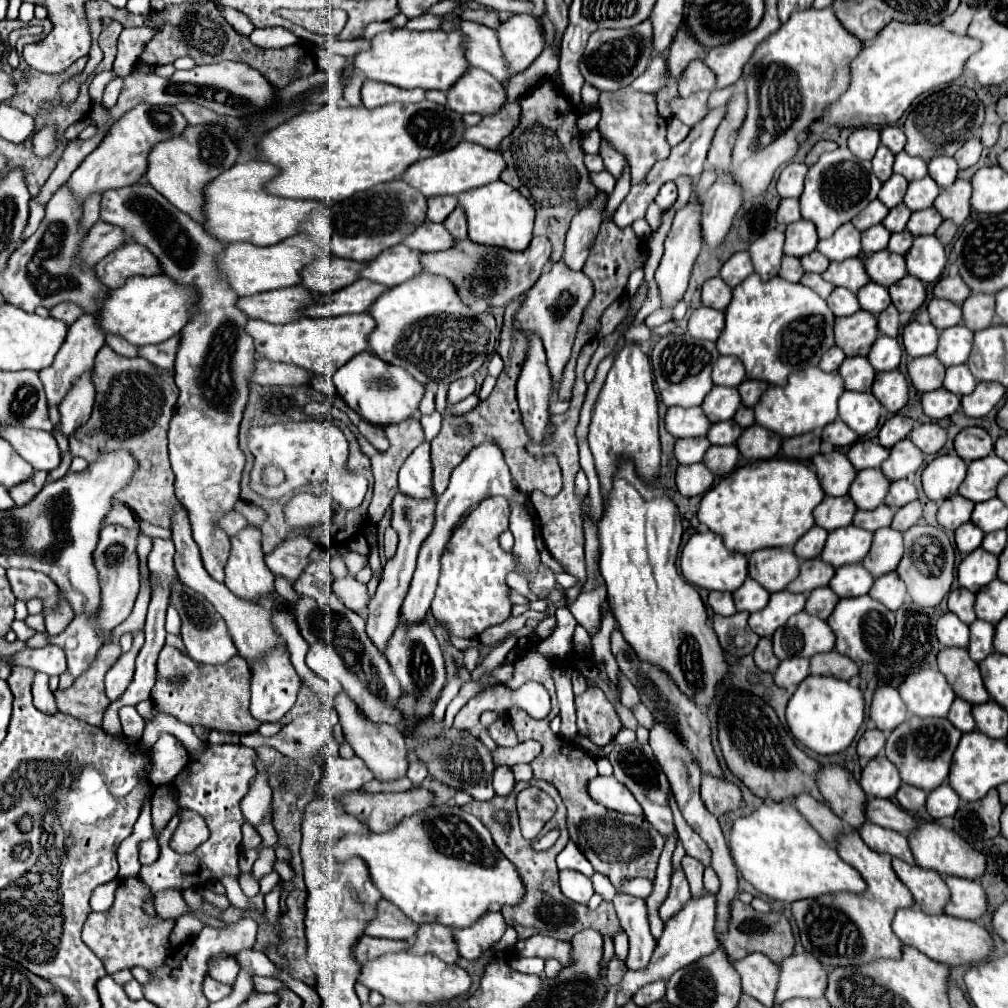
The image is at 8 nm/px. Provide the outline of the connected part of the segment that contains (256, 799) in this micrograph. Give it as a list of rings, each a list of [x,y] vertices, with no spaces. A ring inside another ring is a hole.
[[[256,774],[254,782],[250,784],[250,792],[242,798],[242,814],[244,818],[252,824],[258,826],[266,812],[270,810],[272,802],[272,790],[268,786],[268,776],[266,774]]]

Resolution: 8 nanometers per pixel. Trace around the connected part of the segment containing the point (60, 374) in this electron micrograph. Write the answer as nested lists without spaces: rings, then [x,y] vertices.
[[[82,314],[68,330],[66,342],[62,344],[62,356],[58,356],[50,368],[38,372],[38,378],[42,380],[42,386],[46,390],[48,404],[56,404],[56,406],[60,404],[60,400],[68,392],[68,386],[74,384],[76,376],[80,376],[84,370],[90,370],[94,366],[94,358],[102,346],[104,346],[104,332],[100,330],[96,318],[92,314]]]

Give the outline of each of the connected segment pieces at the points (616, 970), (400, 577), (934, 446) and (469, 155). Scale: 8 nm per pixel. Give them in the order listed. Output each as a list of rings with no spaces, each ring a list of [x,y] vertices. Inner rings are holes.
[[[614,956],[612,960],[610,960],[610,964],[608,964],[608,984],[618,984],[620,982],[620,976],[624,976],[624,972],[626,972],[626,966]]]
[[[396,494],[394,500],[392,500],[392,528],[398,532],[398,552],[392,560],[386,562],[384,566],[384,576],[382,576],[382,582],[378,584],[378,590],[376,590],[376,596],[370,600],[368,604],[368,622],[366,622],[366,630],[368,630],[368,636],[372,638],[372,642],[384,652],[384,646],[388,642],[388,636],[392,636],[394,628],[396,628],[396,622],[398,622],[398,614],[400,614],[400,606],[402,606],[402,600],[406,596],[406,590],[408,590],[408,584],[412,580],[412,574],[414,574],[414,568],[416,568],[416,556],[418,556],[418,550],[420,550],[420,544],[422,540],[428,536],[428,530],[432,530],[432,520],[434,520],[434,504],[436,504],[436,498],[430,498],[430,500],[416,500],[416,498],[408,498],[408,496],[402,496],[402,494]]]
[[[934,422],[916,426],[908,436],[910,442],[914,442],[924,454],[936,454],[946,442],[946,430]]]
[[[460,142],[456,148],[448,150],[448,152],[442,152],[434,158],[424,158],[424,160],[418,160],[416,164],[412,164],[406,172],[404,172],[404,180],[408,184],[412,184],[414,188],[418,188],[426,198],[430,196],[440,196],[440,194],[462,194],[466,190],[474,190],[474,188],[480,188],[480,186],[486,186],[490,182],[496,182],[500,180],[500,174],[502,170],[506,168],[506,162],[502,158],[500,152],[496,150],[488,150],[480,144],[474,144],[474,142]]]

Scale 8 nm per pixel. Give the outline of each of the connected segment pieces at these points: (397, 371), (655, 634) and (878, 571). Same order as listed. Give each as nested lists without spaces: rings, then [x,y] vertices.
[[[364,350],[358,356],[354,356],[352,362],[346,362],[334,374],[334,384],[338,388],[338,394],[344,398],[344,402],[366,422],[376,426],[400,424],[412,418],[418,412],[420,400],[424,396],[424,384],[416,382],[416,378],[408,374],[404,368],[380,360],[370,350]]]
[[[622,462],[618,472],[614,474],[614,488],[608,496],[604,516],[598,524],[600,534],[600,574],[608,586],[608,604],[614,614],[618,628],[624,640],[632,646],[636,656],[642,662],[654,664],[664,670],[670,680],[686,694],[694,704],[708,708],[716,698],[716,690],[728,674],[728,664],[724,660],[724,650],[716,638],[716,632],[708,626],[706,608],[702,604],[700,594],[692,584],[678,574],[676,556],[682,538],[682,522],[674,502],[664,494],[662,486],[650,486],[642,482],[630,462]]]
[[[880,528],[874,532],[872,548],[864,556],[862,566],[874,576],[884,576],[900,564],[902,558],[902,534],[892,528]]]

